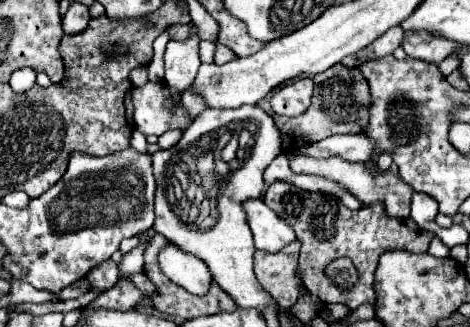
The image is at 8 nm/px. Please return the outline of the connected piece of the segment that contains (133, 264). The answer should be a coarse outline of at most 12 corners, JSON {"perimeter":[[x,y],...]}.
{"perimeter":[[148,232],[140,236],[140,244],[124,254],[120,262],[126,274],[142,272],[144,250],[150,242]]}

